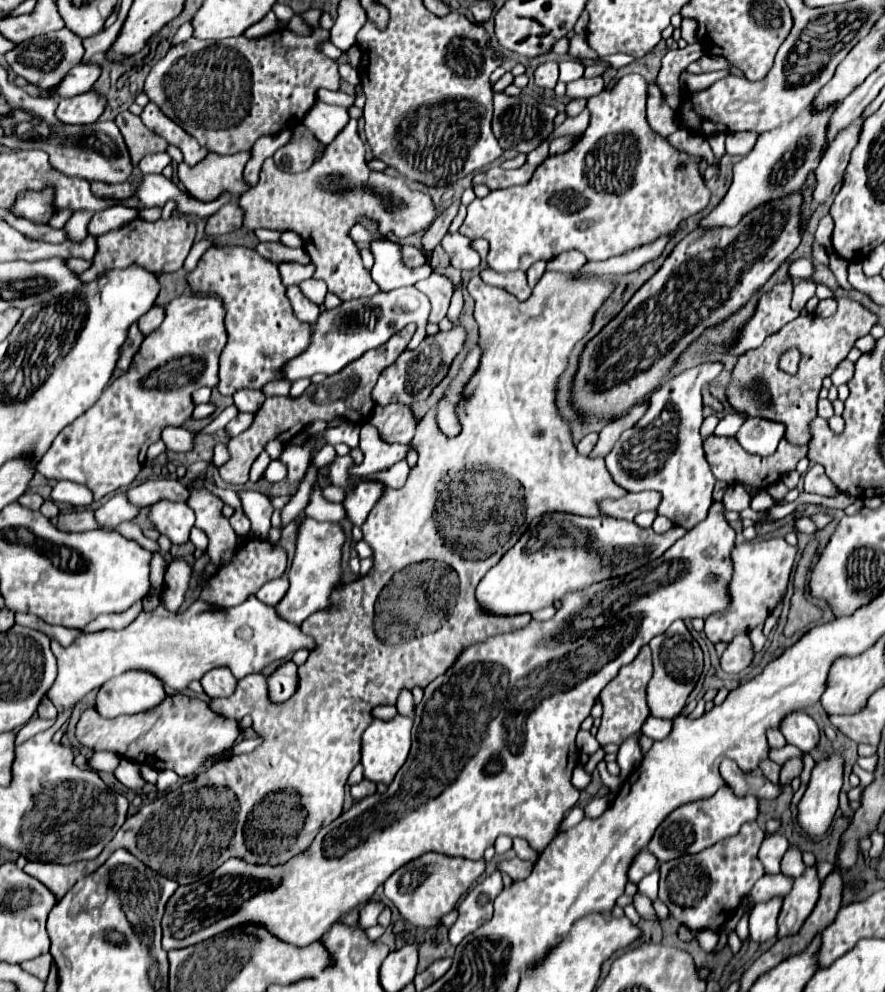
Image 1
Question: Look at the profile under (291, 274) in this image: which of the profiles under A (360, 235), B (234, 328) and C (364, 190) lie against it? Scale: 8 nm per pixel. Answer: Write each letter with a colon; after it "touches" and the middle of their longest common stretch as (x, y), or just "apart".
A: apart
B: touches (280, 275)
C: touches (314, 267)

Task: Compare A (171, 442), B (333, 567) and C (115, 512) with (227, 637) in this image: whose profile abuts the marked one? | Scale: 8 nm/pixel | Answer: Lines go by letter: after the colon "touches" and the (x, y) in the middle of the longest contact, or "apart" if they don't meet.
A: apart
B: touches (284, 618)
C: apart

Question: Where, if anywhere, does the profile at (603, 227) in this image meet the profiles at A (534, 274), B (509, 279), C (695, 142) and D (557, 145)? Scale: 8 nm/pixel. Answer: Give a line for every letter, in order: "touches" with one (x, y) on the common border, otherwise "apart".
A: touches (536, 262)
B: touches (507, 271)
C: touches (680, 150)
D: touches (566, 150)

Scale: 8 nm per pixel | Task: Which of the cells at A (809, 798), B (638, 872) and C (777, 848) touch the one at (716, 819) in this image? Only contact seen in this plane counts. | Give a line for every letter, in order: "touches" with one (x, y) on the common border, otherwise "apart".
A: apart
B: touches (653, 854)
C: apart

